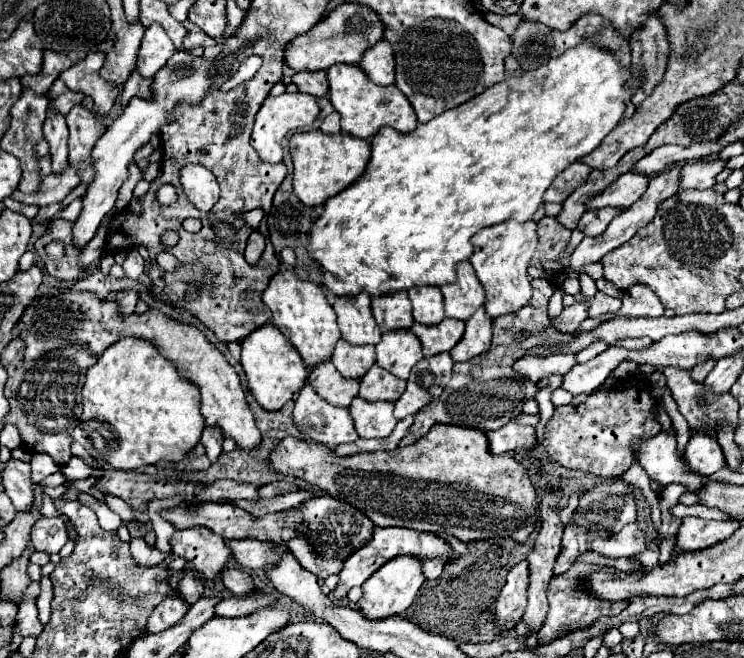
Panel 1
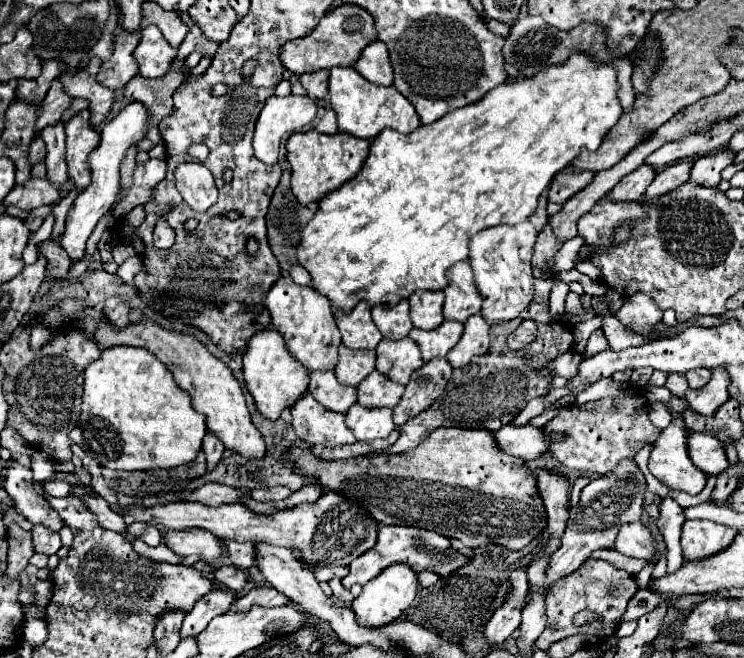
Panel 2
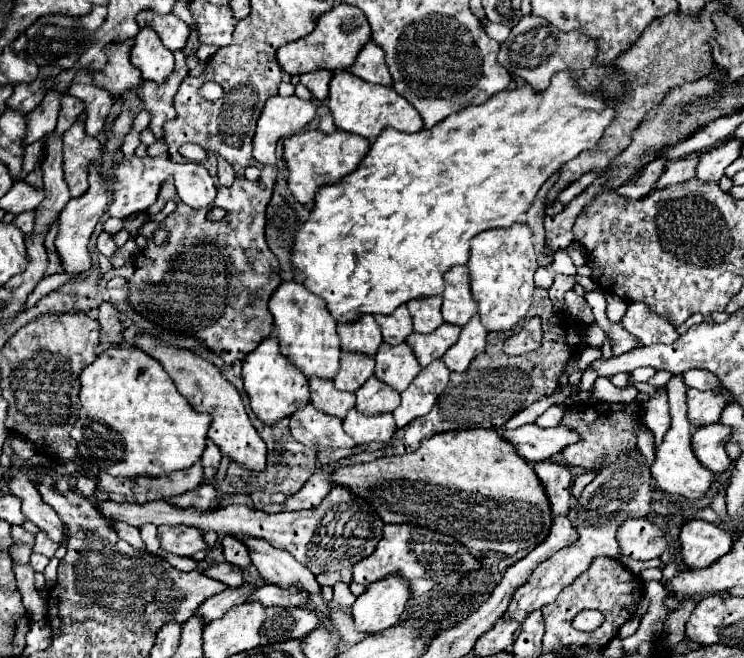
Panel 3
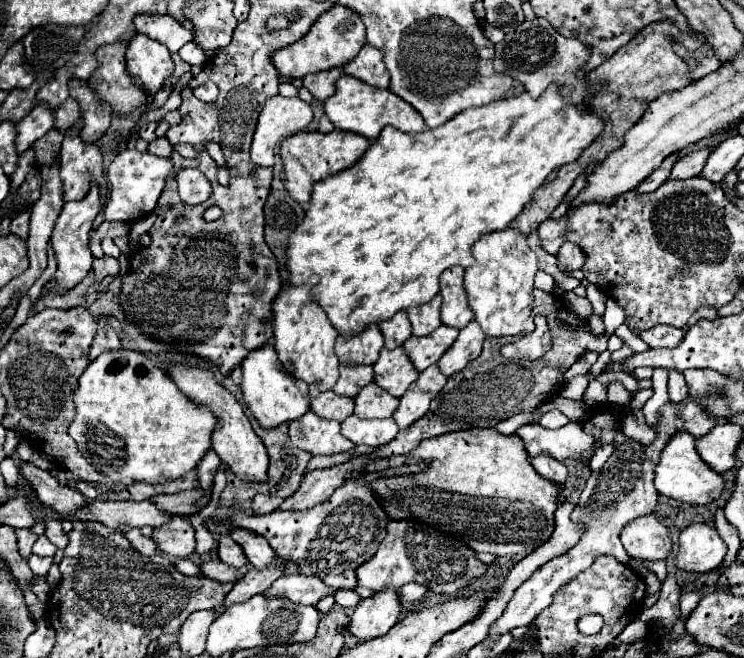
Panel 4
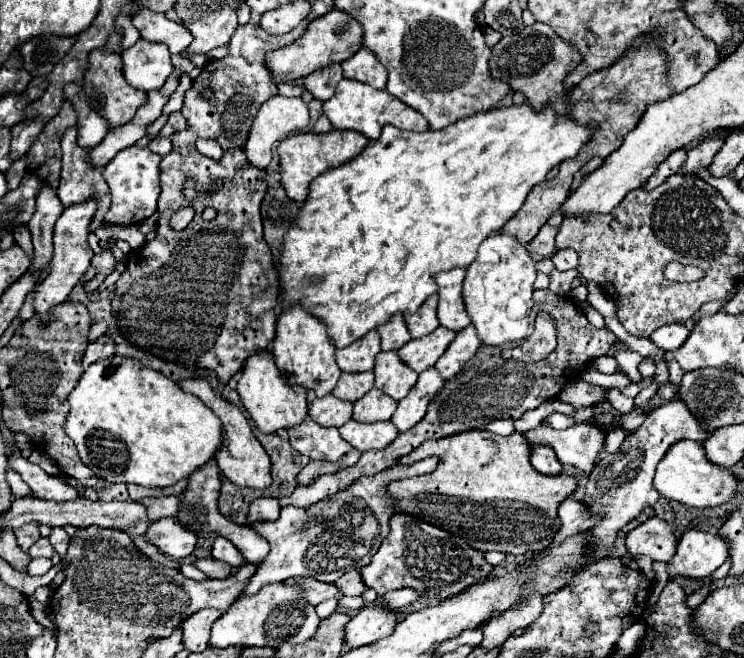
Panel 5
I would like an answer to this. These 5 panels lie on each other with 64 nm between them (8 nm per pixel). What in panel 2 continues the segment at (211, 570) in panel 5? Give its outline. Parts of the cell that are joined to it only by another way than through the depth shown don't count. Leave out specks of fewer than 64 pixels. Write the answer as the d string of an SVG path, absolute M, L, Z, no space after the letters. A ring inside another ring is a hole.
M222 566L222 568L216 570L214 576L216 576L216 580L222 582L230 592L234 592L234 594L244 592L246 574L244 574L240 568L236 568L236 566Z

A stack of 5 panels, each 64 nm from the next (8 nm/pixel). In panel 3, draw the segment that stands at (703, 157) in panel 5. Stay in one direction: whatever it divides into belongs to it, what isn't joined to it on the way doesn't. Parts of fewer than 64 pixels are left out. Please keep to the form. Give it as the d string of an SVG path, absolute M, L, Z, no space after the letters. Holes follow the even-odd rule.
M688 156L688 158L682 158L682 160L674 160L666 166L666 172L660 176L660 180L656 182L656 188L654 190L662 190L666 186L672 186L672 184L682 184L690 178L694 178L694 172L696 172L696 164L698 164L698 156Z

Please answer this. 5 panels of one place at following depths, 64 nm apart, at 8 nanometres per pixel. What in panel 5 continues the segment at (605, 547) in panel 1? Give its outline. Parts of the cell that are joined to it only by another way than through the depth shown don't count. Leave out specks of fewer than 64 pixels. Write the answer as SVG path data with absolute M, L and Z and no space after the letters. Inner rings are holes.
M658 516L648 518L626 534L626 548L632 556L650 556L652 560L668 562L676 552L676 536L670 524Z

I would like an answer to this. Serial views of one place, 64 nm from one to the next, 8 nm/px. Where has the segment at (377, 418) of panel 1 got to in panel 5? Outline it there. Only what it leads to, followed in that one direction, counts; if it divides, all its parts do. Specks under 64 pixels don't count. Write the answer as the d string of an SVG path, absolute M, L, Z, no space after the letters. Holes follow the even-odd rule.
M350 418L344 426L340 426L340 434L346 442L350 442L356 450L366 452L374 448L386 448L398 434L396 426L390 420L362 424Z

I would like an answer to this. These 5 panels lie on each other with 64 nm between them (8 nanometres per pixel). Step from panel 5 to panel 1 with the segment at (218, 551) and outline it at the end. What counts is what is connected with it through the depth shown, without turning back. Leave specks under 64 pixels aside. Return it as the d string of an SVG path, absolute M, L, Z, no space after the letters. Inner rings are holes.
M226 540L234 560L250 570L268 570L286 550L284 544L272 544L270 540Z

